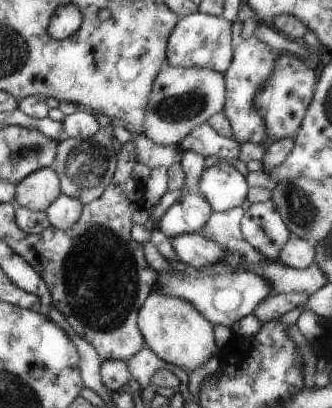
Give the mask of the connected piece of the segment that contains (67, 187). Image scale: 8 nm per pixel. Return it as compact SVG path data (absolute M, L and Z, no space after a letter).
M106 121L91 139L64 137L59 141L57 155L50 165L60 179L60 190L83 205L97 199L112 182L118 154L115 152L114 125Z

